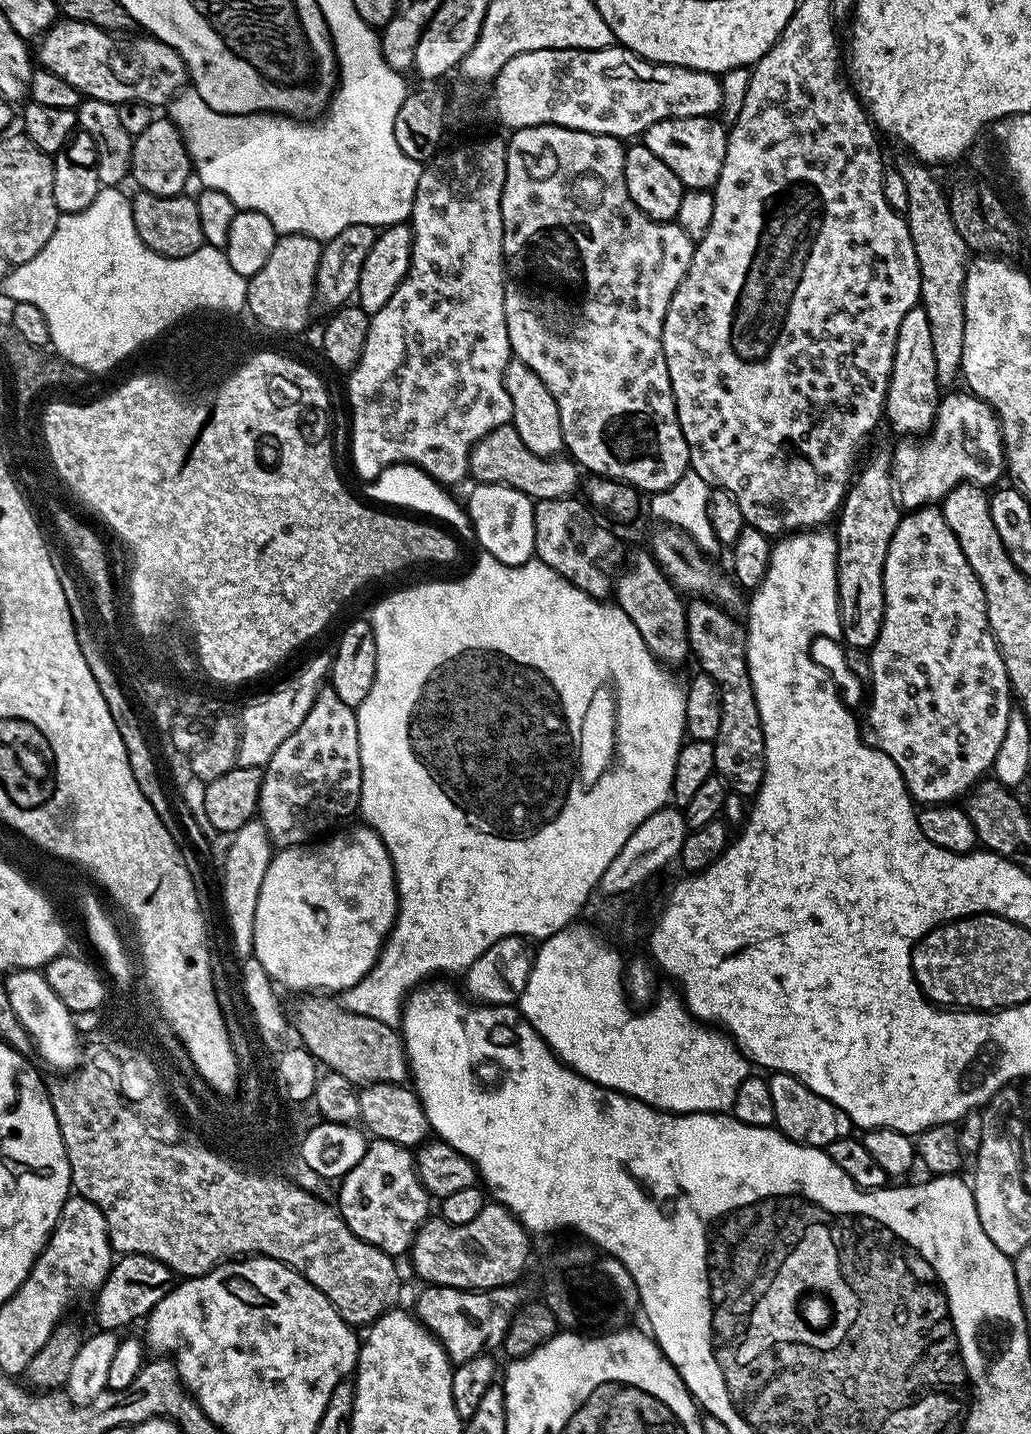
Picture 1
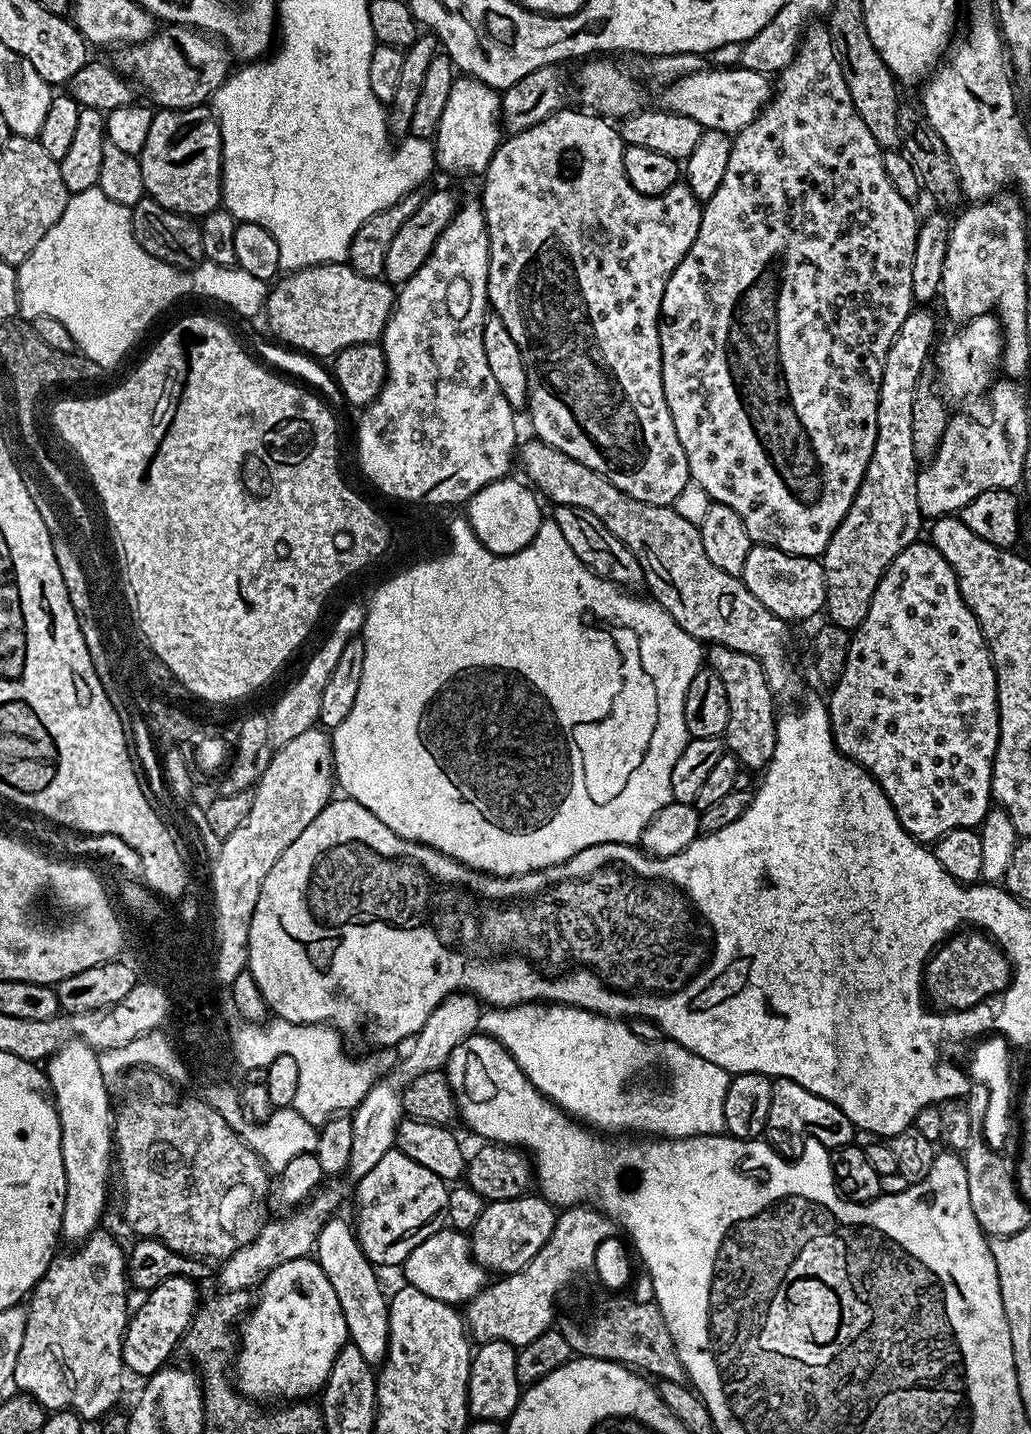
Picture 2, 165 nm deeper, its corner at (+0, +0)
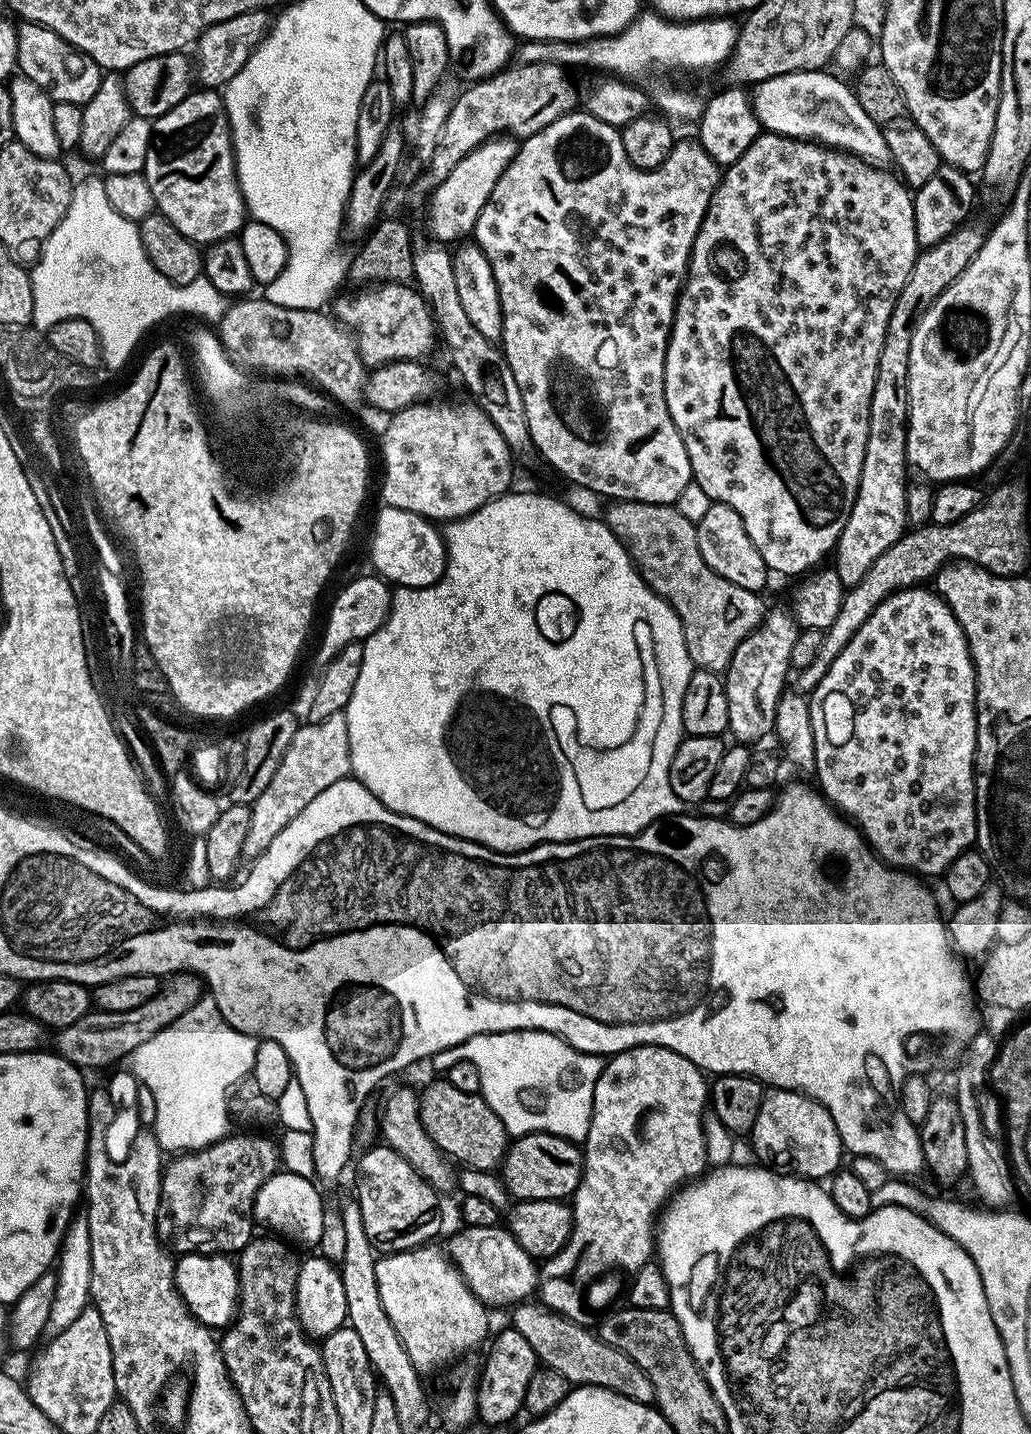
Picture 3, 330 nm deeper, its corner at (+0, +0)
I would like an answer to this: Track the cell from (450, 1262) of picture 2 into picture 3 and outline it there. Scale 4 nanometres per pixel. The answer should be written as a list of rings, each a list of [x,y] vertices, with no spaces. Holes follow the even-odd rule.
[[[500,1224],[494,1227],[465,1225],[461,1229],[446,1243],[446,1250],[449,1259],[459,1268],[470,1286],[471,1292],[485,1306],[507,1309],[527,1301],[539,1289],[538,1262],[522,1249],[507,1227]]]

